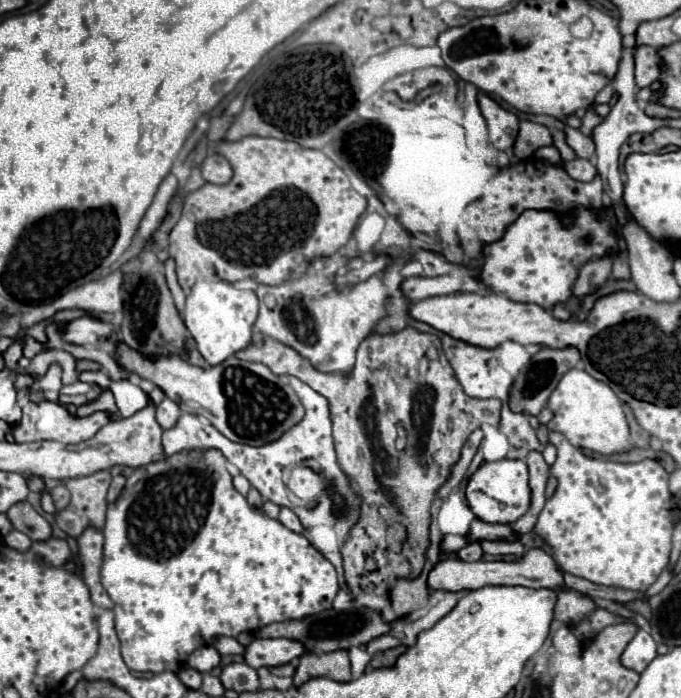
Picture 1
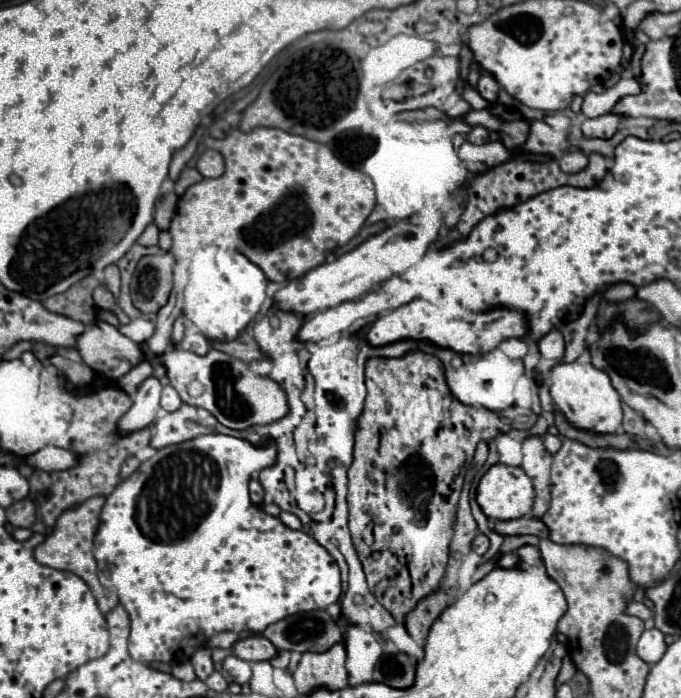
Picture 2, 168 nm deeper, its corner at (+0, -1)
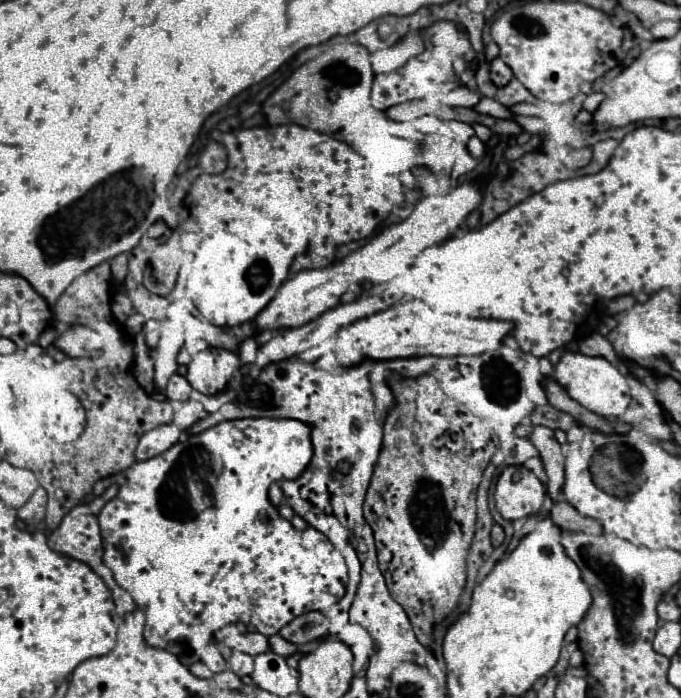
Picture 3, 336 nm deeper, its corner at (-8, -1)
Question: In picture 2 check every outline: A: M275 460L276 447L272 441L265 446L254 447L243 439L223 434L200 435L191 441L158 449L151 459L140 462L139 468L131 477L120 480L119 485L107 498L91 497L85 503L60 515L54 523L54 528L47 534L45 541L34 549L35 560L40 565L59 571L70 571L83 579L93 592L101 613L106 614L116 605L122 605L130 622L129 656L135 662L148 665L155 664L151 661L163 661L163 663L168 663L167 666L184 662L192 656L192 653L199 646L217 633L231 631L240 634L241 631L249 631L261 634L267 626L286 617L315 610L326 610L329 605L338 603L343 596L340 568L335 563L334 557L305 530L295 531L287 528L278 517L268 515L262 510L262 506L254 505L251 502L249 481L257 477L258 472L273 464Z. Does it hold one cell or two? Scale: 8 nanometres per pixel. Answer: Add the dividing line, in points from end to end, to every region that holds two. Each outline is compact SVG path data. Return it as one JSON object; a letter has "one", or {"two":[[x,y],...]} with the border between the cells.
{"A":{"two":[[106,498],[92,540],[92,552],[98,581],[115,593],[118,603]]}}

